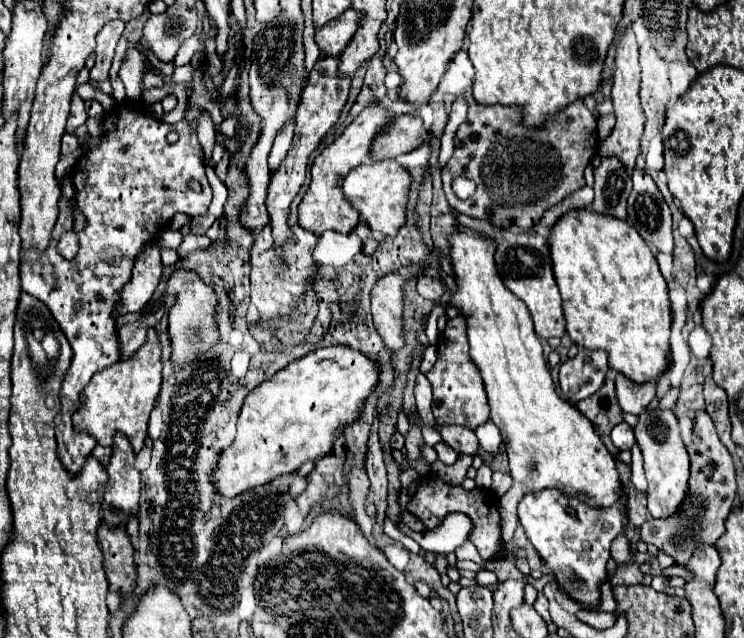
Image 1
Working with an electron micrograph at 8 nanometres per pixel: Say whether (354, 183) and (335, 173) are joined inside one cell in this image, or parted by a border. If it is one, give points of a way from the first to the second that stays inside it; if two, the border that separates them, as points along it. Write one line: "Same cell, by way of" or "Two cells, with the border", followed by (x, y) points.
Two cells, with the border (361, 221), (359, 212), (347, 201), (342, 190), (342, 184), (351, 169), (357, 168), (361, 163), (368, 163), (371, 160)

